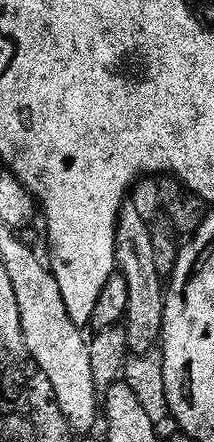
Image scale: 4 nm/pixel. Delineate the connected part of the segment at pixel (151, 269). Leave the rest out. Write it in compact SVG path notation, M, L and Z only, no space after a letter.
M131 203L121 207L115 240L115 263L129 287L129 307L125 318L127 348L137 357L148 356L154 350L151 348L160 344L167 302L165 281L159 278L159 261L155 258L155 237L151 230L152 226L141 219L137 208Z

